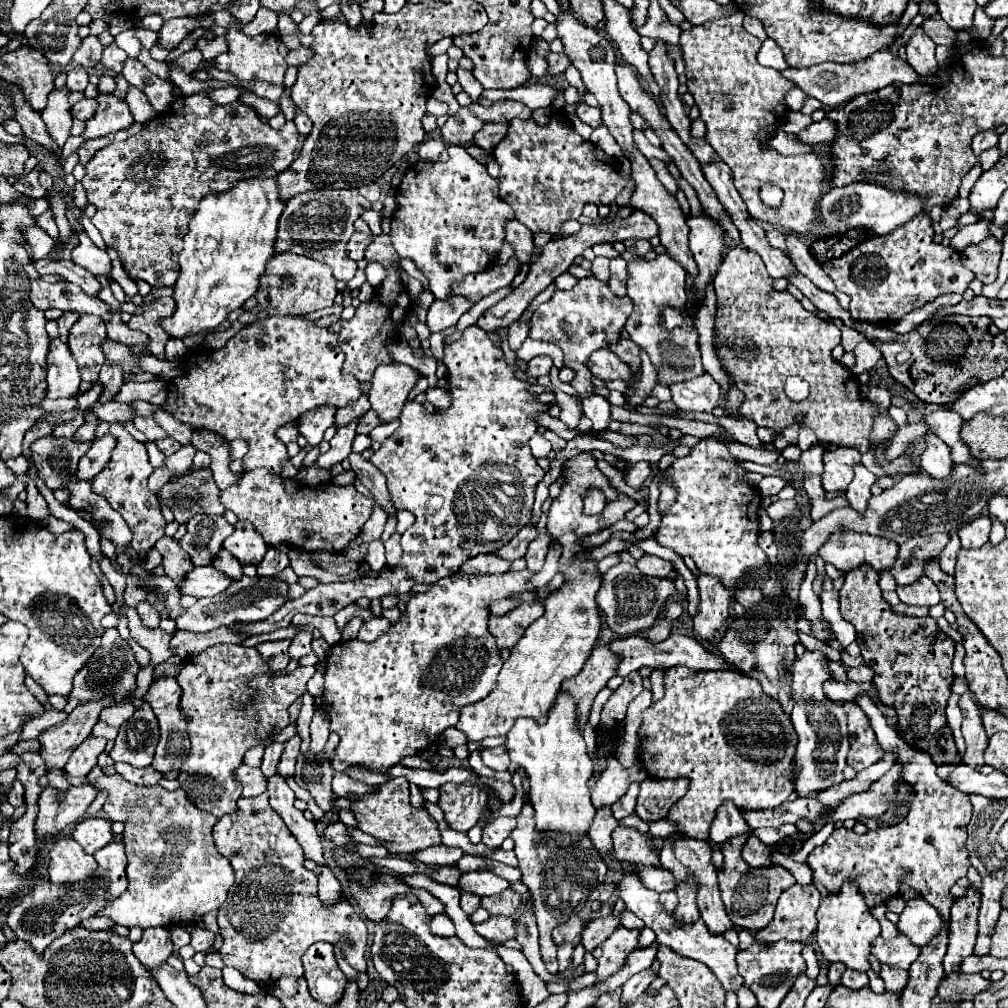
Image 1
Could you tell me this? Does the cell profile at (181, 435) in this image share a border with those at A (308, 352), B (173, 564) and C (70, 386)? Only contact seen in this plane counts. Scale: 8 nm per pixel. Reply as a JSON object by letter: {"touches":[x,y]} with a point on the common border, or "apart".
{"A":{"touches":[173,416]},"B":"apart","C":"apart"}

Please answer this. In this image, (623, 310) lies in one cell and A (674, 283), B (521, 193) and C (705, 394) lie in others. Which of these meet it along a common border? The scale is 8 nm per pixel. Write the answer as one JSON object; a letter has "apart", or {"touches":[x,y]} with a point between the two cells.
{"A":{"touches":[632,309]},"B":"apart","C":"apart"}

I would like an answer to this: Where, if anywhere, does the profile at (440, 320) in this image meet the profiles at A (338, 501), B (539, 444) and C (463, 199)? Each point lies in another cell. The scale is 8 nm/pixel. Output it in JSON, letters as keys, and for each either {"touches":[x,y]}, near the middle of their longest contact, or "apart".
{"A":"apart","B":"apart","C":{"touches":[444,299]}}

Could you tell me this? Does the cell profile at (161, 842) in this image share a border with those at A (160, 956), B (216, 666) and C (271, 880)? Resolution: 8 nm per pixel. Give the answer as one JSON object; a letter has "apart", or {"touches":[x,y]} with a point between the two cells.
{"A":{"touches":[156,926]},"B":{"touches":[197,805]},"C":{"touches":[226,859]}}

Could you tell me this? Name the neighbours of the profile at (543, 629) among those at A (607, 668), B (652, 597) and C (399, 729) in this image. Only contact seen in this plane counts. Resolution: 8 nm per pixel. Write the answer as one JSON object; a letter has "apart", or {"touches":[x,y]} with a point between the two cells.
{"A":{"touches":[580,670]},"B":{"touches":[597,600]},"C":{"touches":[479,699]}}

